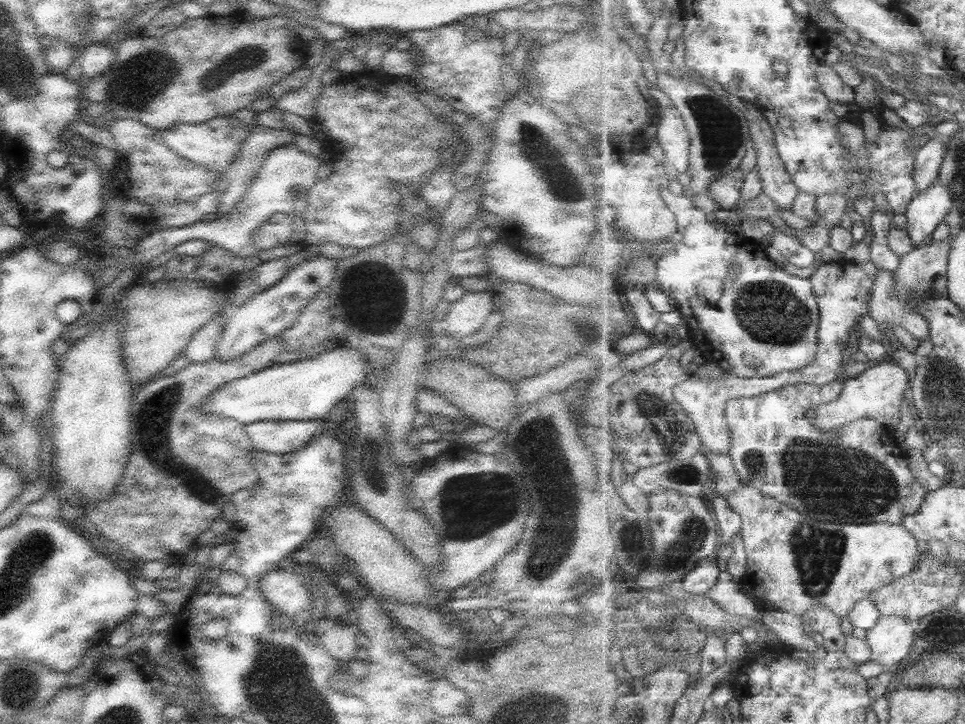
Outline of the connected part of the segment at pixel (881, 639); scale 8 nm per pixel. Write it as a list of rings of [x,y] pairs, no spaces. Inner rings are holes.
[[[879,612],[877,624],[871,630],[865,630],[864,638],[871,649],[870,660],[878,662],[885,671],[895,668],[913,650],[919,624],[923,630],[927,624],[925,616],[911,622],[903,616],[883,616]]]

